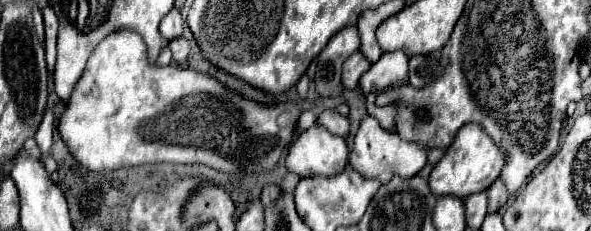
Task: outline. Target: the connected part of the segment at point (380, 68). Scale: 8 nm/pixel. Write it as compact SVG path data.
M401 51L383 53L383 57L377 63L373 63L371 69L361 77L359 87L367 95L375 89L381 91L395 83L401 83L405 81L405 77L407 77L407 55Z

